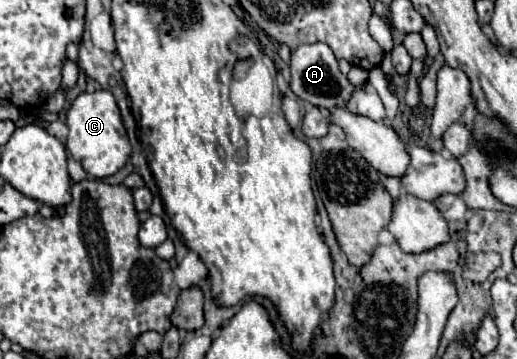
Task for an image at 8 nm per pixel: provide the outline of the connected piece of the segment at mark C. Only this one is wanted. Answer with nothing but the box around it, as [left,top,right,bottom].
[67,90,131,178]

